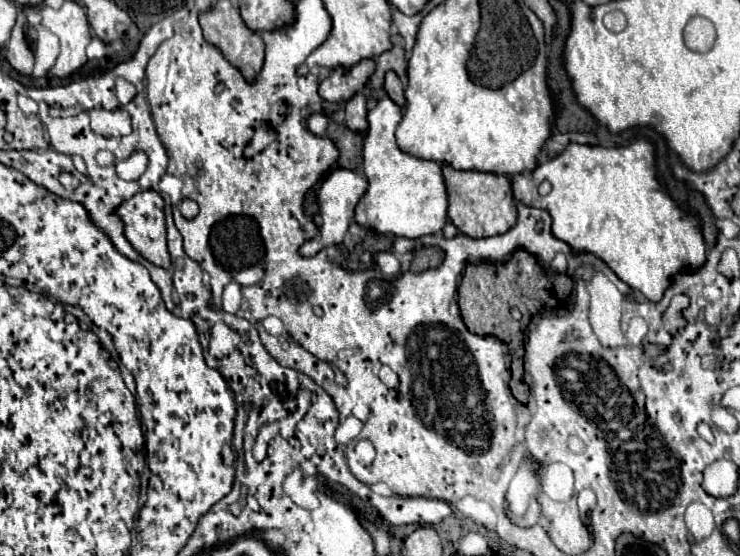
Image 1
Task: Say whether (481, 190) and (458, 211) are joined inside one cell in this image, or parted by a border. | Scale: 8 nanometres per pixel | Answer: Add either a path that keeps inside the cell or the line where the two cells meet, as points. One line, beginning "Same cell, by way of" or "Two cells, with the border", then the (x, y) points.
Same cell, by way of (465, 195)

